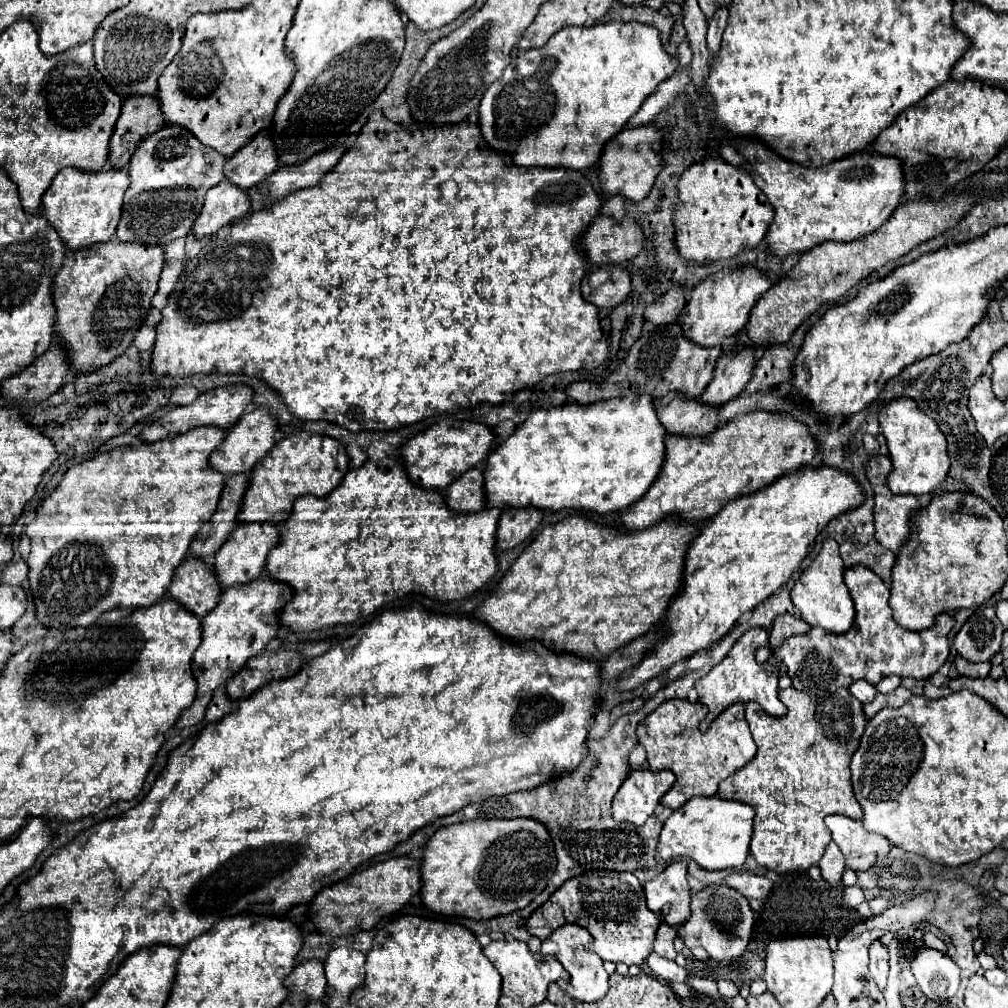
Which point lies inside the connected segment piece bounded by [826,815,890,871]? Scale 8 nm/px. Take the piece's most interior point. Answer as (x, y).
(861, 848)

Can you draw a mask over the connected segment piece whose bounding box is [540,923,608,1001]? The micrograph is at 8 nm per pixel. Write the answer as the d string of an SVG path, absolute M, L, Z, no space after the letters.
M566 923L566 925L558 927L542 943L542 949L540 949L542 955L556 957L562 963L562 967L570 973L570 982L565 982L560 986L567 995L580 999L580 1001L598 1001L608 991L608 973L604 969L604 961L596 953L584 949L586 945L590 945L590 941L592 941L592 937L590 937L588 929L582 929L580 925L574 925L574 923Z

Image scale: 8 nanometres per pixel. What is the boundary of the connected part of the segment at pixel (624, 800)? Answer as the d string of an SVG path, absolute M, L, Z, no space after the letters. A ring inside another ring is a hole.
M650 769L630 771L628 777L626 777L626 781L618 789L618 793L614 795L614 801L612 801L612 817L616 821L630 821L634 825L642 825L654 813L654 809L658 807L662 795L670 789L670 785L674 785L674 781L676 781L676 777L670 771L658 771L658 773L654 773Z

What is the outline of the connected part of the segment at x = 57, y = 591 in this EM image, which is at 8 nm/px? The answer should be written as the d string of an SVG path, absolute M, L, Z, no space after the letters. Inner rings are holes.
M198 427L198 429L190 429L184 435L178 435L174 439L164 439L164 441L156 441L156 443L138 443L134 447L118 447L110 453L102 453L92 459L86 459L86 461L70 467L64 473L62 483L42 501L42 505L38 507L36 519L30 525L26 525L26 529L24 529L24 535L30 539L30 555L26 559L28 579L30 579L30 595L36 605L36 619L40 625L44 625L48 629L60 629L60 631L72 629L72 627L90 627L98 621L98 617L102 613L106 613L114 607L120 607L120 609L122 607L150 607L166 597L166 589L174 577L176 567L186 557L192 537L214 515L214 509L216 509L216 503L220 497L218 493L224 487L224 475L218 473L216 469L210 469L208 457L222 443L224 435L226 433L216 427L212 427L212 429Z

